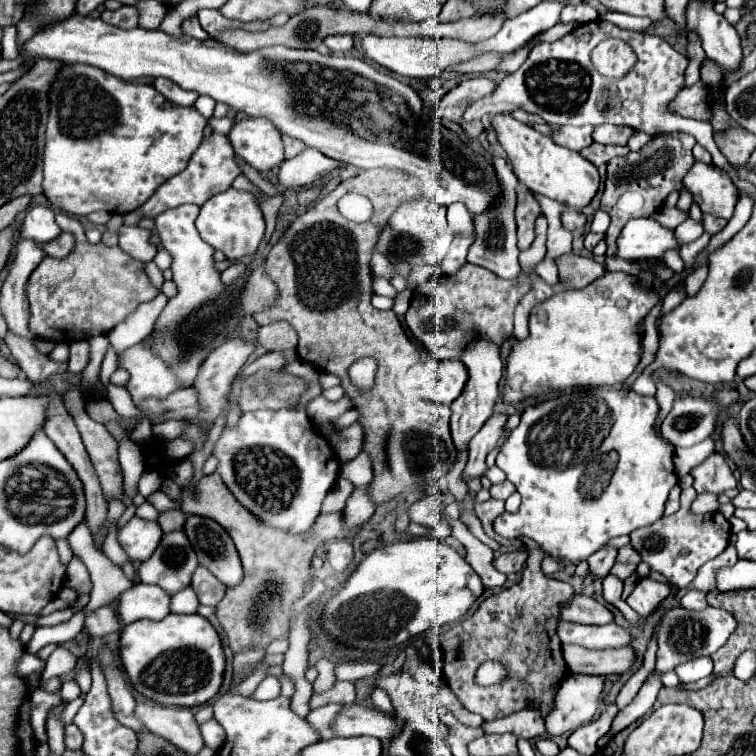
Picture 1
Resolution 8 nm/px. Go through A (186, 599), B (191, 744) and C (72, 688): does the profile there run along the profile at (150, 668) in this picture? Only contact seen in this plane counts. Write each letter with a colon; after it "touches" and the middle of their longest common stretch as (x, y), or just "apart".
A: touches (183, 613)
B: touches (169, 705)
C: apart

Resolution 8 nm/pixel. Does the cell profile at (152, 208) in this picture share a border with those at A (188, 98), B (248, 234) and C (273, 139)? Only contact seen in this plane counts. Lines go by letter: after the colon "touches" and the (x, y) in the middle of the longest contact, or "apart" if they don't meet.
A: apart
B: touches (216, 194)
C: touches (231, 144)

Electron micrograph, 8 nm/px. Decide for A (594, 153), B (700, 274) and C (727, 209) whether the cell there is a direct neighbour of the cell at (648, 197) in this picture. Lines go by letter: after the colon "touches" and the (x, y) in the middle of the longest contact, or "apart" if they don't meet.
A: touches (618, 155)
B: apart
C: touches (686, 173)

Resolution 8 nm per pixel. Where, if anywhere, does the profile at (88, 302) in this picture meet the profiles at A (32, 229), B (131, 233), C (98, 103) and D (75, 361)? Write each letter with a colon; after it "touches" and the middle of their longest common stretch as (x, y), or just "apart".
A: touches (56, 222)
B: touches (129, 254)
C: touches (68, 214)
D: touches (77, 341)

